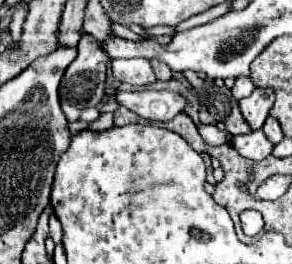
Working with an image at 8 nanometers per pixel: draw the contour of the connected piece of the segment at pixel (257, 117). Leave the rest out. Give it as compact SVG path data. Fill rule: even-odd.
M257 88L251 96L239 100L239 108L243 118L249 122L253 130L259 130L265 124L265 118L269 116L269 110L273 108L275 94L271 88Z

